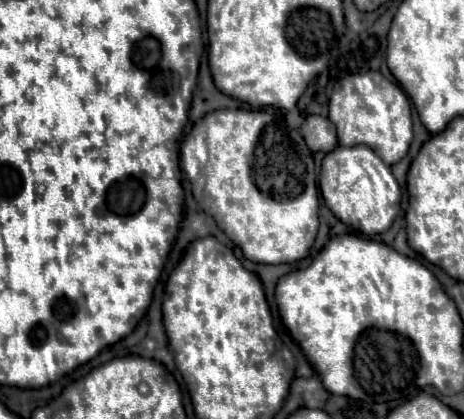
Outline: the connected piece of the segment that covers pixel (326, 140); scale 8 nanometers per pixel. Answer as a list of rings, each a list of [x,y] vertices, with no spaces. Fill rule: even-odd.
[[[309,115],[299,131],[301,131],[307,147],[311,147],[313,153],[315,151],[329,153],[337,147],[335,125],[323,115]]]

